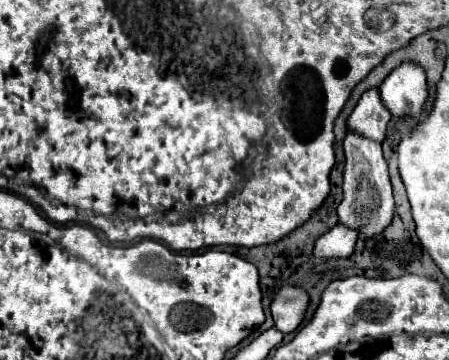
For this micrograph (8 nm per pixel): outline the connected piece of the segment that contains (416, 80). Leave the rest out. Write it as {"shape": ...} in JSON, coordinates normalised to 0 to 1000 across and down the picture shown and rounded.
{"shape":[[[895,175],[846,236],[846,275],[855,297],[886,331],[927,331],[953,275],[953,231],[940,186],[927,175]]]}

